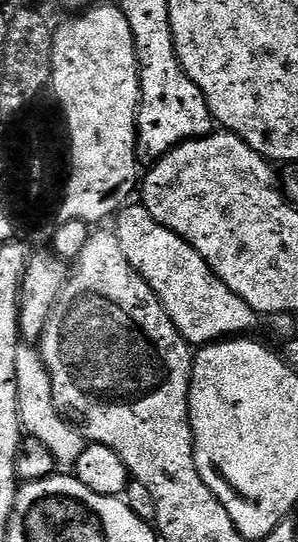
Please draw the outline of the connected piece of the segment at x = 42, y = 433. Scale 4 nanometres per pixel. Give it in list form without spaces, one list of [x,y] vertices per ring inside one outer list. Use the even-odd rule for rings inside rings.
[[[40,355],[33,357],[18,356],[17,359],[17,402],[21,412],[21,427],[28,436],[39,439],[55,455],[58,466],[76,466],[79,455],[83,455],[87,444],[84,437],[77,432],[76,428],[66,418],[62,417],[53,402],[51,391],[51,379],[45,366],[45,361]]]

